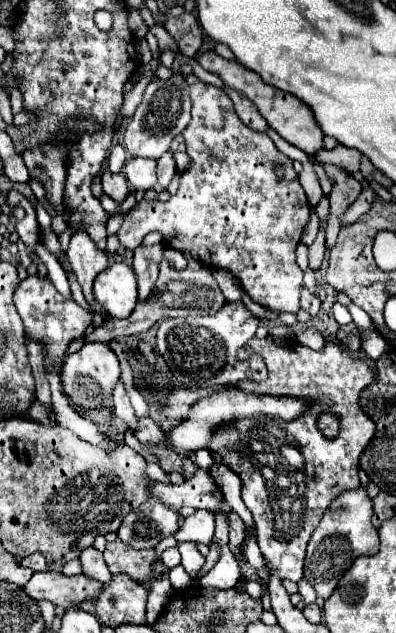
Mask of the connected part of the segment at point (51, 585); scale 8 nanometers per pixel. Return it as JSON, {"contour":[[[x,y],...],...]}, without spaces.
{"contour":[[[42,571],[34,573],[24,589],[32,599],[46,599],[66,611],[70,607],[78,607],[84,601],[94,601],[102,587],[104,585],[100,581],[88,579],[86,575],[66,577],[62,573]]]}

